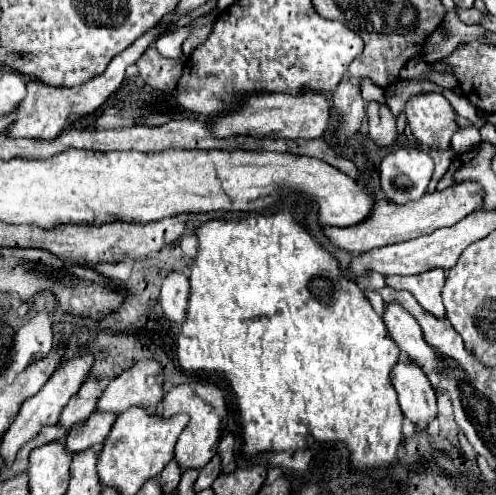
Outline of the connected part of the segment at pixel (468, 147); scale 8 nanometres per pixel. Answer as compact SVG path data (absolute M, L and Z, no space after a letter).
M464 127L462 131L458 131L452 139L452 149L456 153L466 153L466 151L472 151L474 147L480 145L480 133L476 127Z

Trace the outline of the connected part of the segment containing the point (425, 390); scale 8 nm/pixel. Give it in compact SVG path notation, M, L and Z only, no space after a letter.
M396 363L392 371L392 385L398 393L402 413L418 429L426 429L428 423L436 419L438 407L434 389L422 369L414 363Z

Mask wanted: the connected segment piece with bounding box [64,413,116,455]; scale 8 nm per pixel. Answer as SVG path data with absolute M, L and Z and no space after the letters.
M92 413L82 425L76 425L70 435L64 439L64 447L70 455L76 455L84 449L98 449L106 435L110 433L110 427L114 425L116 415L112 413Z

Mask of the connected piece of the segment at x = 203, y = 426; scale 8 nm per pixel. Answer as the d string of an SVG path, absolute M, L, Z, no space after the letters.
M190 383L190 385L178 385L172 391L168 391L162 399L162 417L172 417L178 413L186 413L190 417L186 429L180 433L180 439L176 443L174 459L180 465L180 469L202 469L214 455L216 445L220 437L220 421L226 415L226 401L224 393L216 389L214 385L202 385L202 383Z

